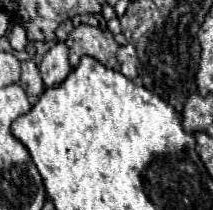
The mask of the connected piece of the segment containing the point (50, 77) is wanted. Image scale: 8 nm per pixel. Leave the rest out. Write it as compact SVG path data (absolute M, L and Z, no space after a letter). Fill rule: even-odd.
M56 43L40 63L40 75L44 79L44 87L60 85L70 73L68 63L68 47L64 43Z

